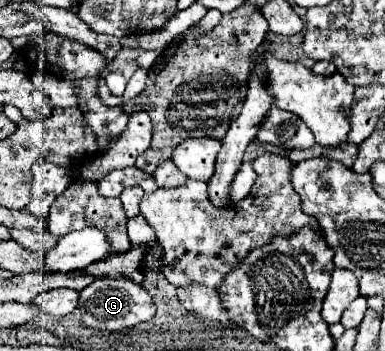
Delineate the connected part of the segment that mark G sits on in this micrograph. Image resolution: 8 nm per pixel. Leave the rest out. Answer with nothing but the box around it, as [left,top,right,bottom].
[79,277,155,331]

